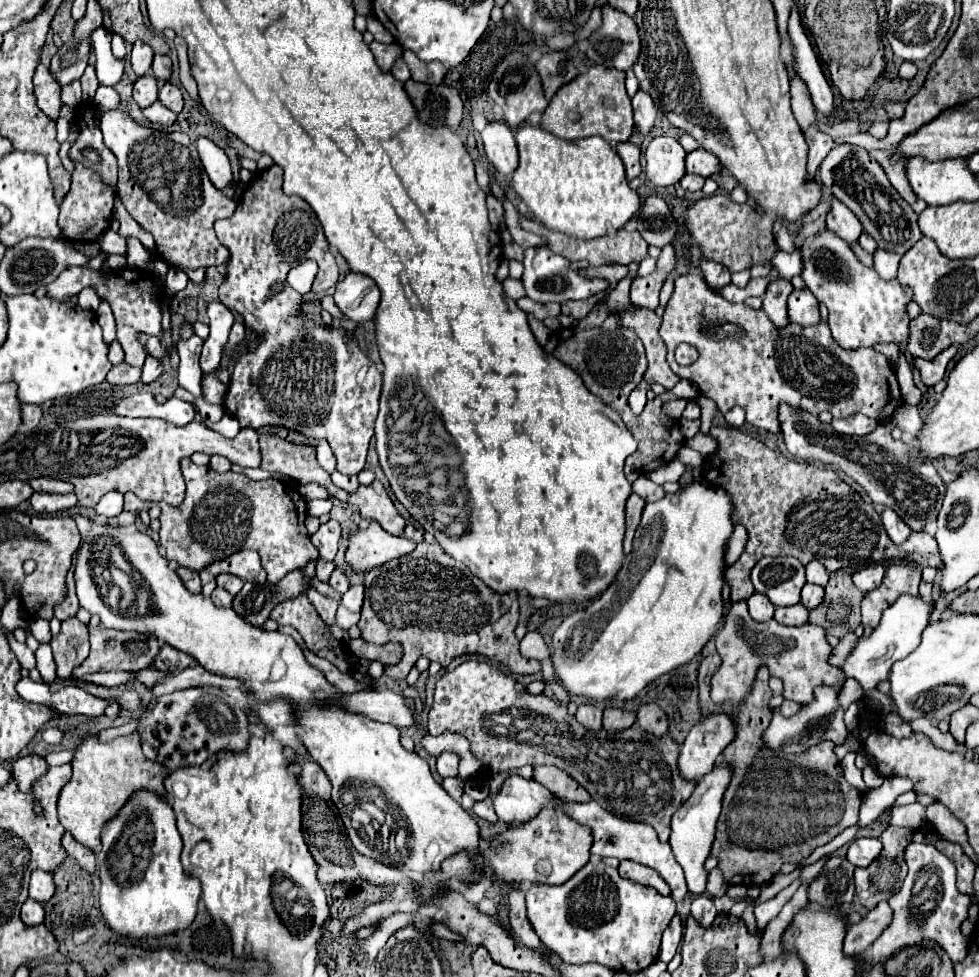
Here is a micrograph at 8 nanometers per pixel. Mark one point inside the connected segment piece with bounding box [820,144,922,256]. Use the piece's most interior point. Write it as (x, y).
(850, 173)

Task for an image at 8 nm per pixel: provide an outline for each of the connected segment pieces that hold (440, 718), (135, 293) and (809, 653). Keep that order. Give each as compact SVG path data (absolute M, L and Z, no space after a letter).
M468 660L446 672L436 682L434 704L428 714L428 732L442 734L446 730L464 734L470 744L474 756L482 760L484 770L512 770L526 764L548 764L560 770L566 770L578 784L582 784L588 794L602 804L608 812L622 816L626 820L638 820L650 824L662 842L668 842L670 836L670 818L682 806L682 802L692 794L696 780L686 780L678 770L678 744L668 736L650 736L642 732L638 724L622 730L622 732L608 732L608 730L588 730L578 724L574 716L566 712L566 706L560 702L546 698L546 696L532 696L526 692L526 686L512 678L510 674L498 670L496 666L480 660Z
M76 266L76 268L68 268L58 276L58 280L48 284L48 296L66 302L68 298L78 296L84 288L94 288L100 300L108 300L116 318L116 340L124 350L124 362L130 366L142 366L148 352L138 336L148 334L162 340L162 310L160 310L160 302L162 302L160 296L164 292L162 284L156 282L156 276L152 280L152 276L146 270L136 270L128 266L122 268L120 272L110 272L110 274L104 274L102 270L92 270L88 266Z
M744 600L734 602L728 614L724 616L722 628L718 630L716 650L722 658L720 670L712 676L712 700L722 704L730 700L738 706L748 694L754 682L756 670L764 664L772 676L784 682L784 700L794 700L798 704L808 704L814 700L814 688L820 684L842 688L844 676L840 668L826 664L832 648L826 642L826 632L820 626L804 624L804 626L782 626L774 620L756 622L748 614L748 606Z

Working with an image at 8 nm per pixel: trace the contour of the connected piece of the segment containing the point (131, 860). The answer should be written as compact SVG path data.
M138 790L114 820L102 826L100 910L114 932L132 938L164 936L194 922L202 890L198 878L184 874L180 852L182 838L176 830L172 804L150 790Z

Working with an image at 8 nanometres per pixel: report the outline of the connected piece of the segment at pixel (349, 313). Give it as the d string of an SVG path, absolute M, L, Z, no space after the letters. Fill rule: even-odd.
M346 274L344 280L336 284L334 300L342 314L354 322L366 322L374 318L380 292L374 284L374 280L362 276L362 274Z

